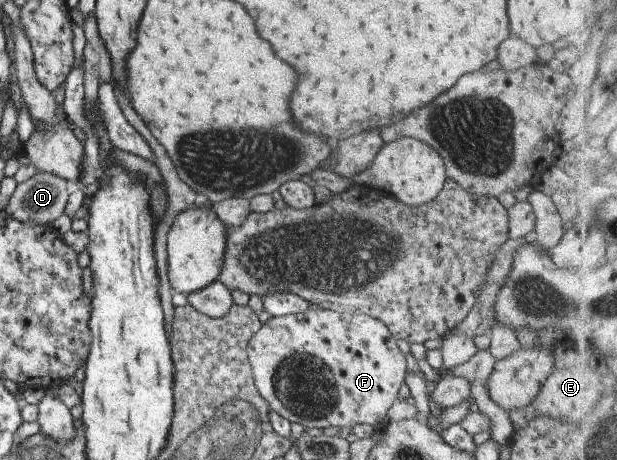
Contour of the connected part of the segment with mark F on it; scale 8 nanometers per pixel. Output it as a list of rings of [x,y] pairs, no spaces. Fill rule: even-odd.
[[[318,307],[298,314],[270,317],[250,337],[247,350],[253,383],[270,410],[305,430],[324,430],[328,426],[352,428],[354,424],[375,427],[386,420],[386,412],[397,399],[400,384],[408,373],[404,354],[380,319]]]

